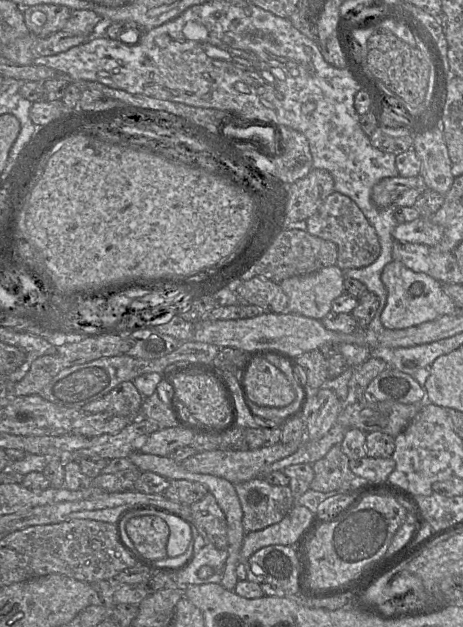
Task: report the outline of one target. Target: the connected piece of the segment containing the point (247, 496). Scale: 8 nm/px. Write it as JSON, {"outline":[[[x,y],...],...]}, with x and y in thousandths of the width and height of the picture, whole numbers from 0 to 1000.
{"outline":[[[564,761],[505,774],[531,850],[605,833],[637,804],[624,775],[585,774]]]}

